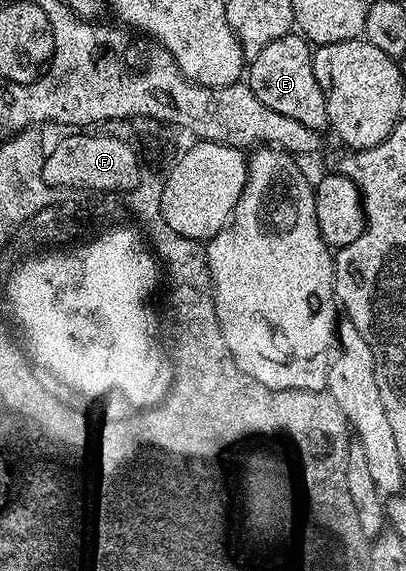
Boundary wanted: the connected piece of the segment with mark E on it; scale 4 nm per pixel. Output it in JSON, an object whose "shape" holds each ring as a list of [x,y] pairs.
{"shape":[[[300,33],[279,37],[279,41],[271,41],[271,45],[248,64],[247,82],[267,109],[275,109],[275,113],[283,113],[283,117],[292,117],[307,125],[307,129],[324,132],[329,127],[327,101],[323,101],[323,89],[319,89],[319,81],[315,81],[313,52],[309,40]]]}

